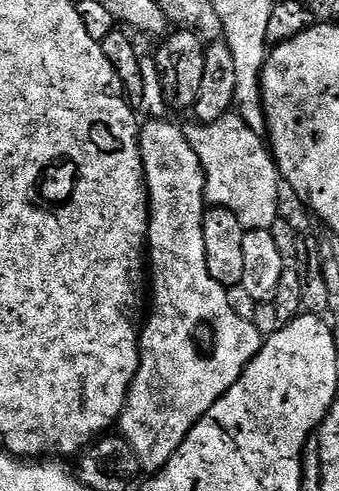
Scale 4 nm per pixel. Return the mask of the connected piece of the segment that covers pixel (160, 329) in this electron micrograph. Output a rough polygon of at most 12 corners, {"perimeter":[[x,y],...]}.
{"perimeter":[[144,121],[151,315],[117,430],[154,472],[265,338],[205,264],[184,127]]}

